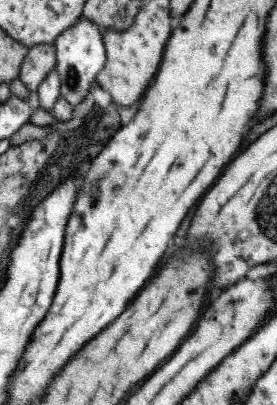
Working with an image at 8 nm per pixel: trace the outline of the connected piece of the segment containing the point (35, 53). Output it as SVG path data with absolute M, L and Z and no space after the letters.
M52 43L28 47L26 56L20 63L18 79L32 96L35 96L38 85L55 64L56 57Z

